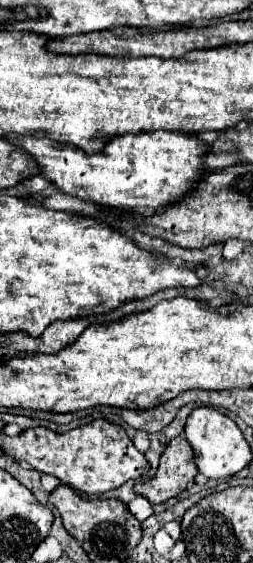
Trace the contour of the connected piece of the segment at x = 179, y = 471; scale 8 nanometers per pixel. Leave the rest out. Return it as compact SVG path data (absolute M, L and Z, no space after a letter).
M175 437L165 447L155 477L145 483L135 483L135 493L151 503L163 503L183 493L195 475L197 467L193 463L193 449L189 447L189 441L185 437Z

